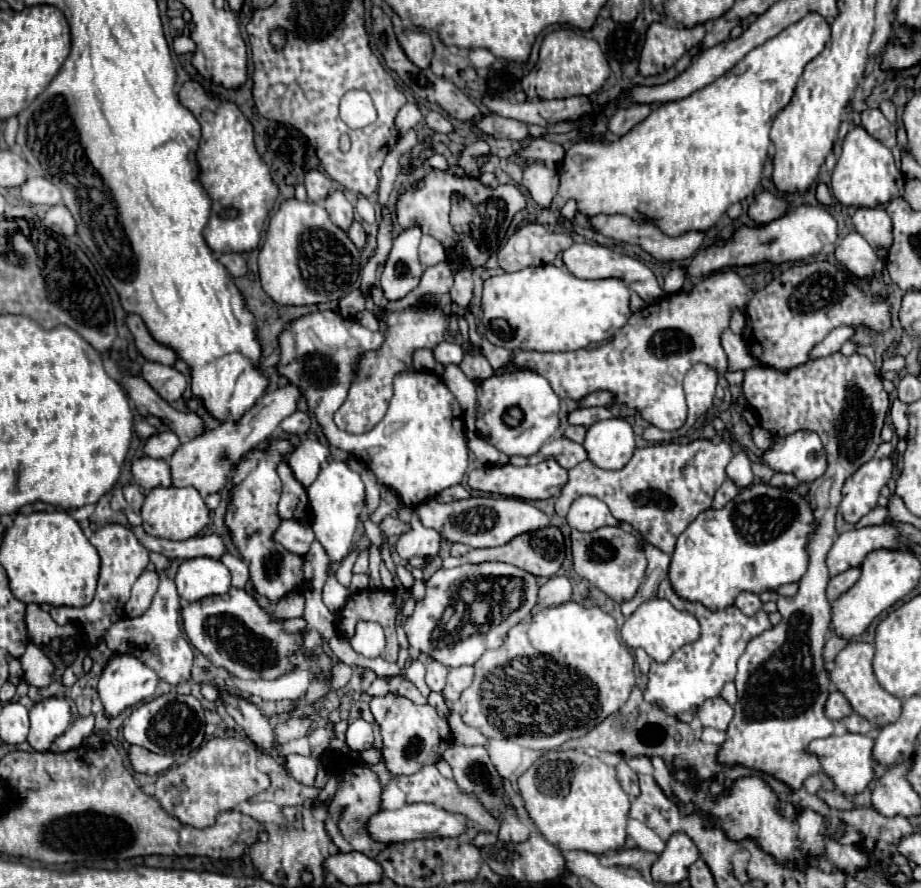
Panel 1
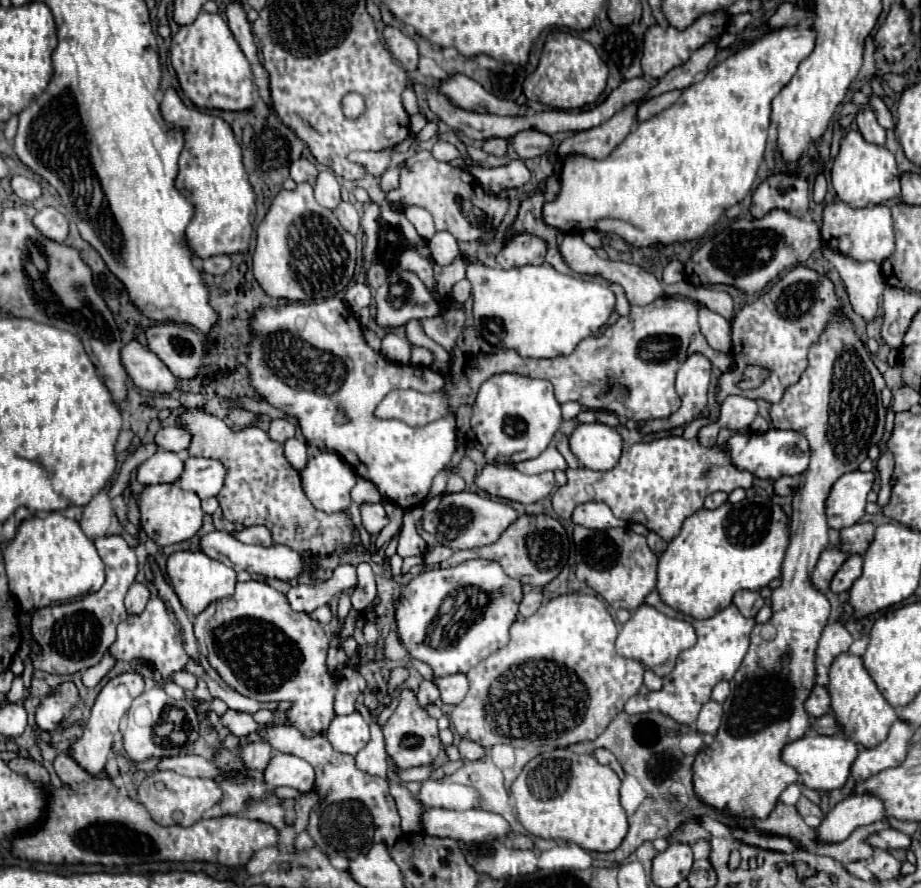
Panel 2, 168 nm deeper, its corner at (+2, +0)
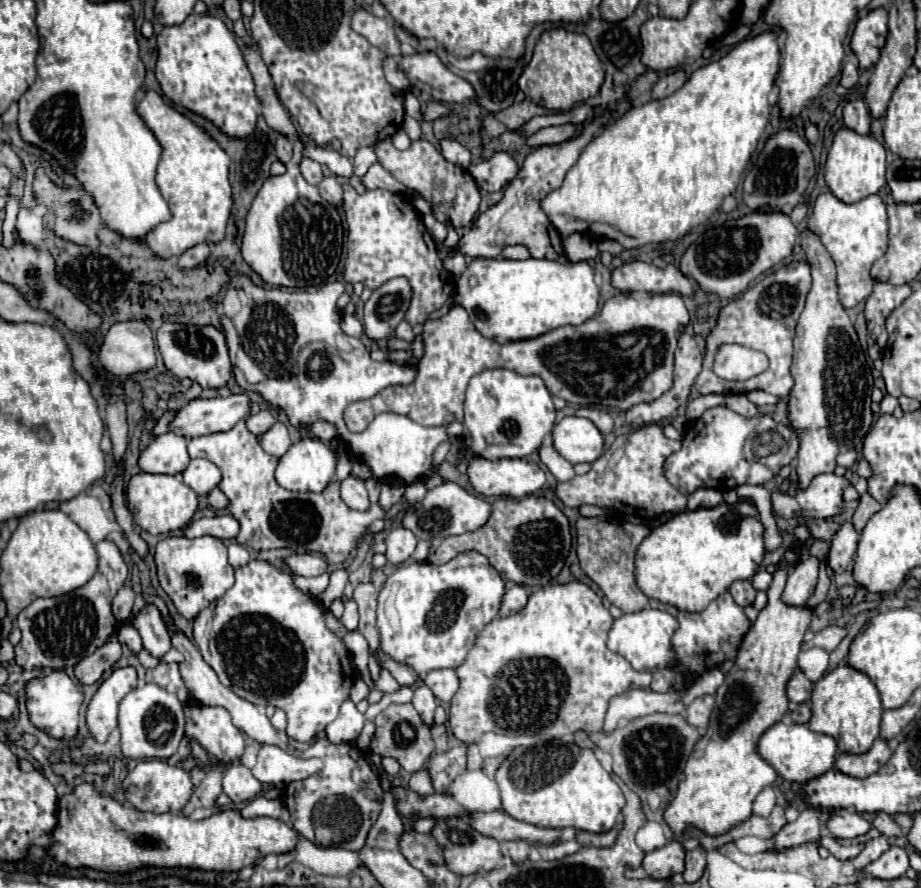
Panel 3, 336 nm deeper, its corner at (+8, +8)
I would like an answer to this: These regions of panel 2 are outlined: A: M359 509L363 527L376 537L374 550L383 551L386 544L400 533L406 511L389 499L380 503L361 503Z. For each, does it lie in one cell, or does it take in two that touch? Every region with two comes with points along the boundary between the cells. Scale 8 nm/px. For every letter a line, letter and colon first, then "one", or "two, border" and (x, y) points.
A: two, border (380, 502), (387, 521), (375, 536)

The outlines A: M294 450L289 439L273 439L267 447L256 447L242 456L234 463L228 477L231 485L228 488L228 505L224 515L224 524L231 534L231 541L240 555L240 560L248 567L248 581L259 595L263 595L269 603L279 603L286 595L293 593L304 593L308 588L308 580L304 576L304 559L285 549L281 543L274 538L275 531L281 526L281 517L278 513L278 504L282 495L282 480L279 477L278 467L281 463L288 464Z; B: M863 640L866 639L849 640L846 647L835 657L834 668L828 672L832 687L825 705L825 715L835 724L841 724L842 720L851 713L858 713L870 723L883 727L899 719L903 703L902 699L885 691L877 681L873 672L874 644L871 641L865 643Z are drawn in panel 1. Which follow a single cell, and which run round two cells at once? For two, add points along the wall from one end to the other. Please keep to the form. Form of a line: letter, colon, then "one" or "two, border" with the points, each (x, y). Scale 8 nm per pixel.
A: one
B: two, border (832, 687), (835, 687), (844, 696), (854, 712)

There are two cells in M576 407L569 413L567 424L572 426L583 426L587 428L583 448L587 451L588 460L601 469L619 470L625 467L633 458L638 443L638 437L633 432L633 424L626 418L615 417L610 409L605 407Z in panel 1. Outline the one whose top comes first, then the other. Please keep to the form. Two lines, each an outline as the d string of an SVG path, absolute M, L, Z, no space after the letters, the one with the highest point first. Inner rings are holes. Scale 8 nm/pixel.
M576 407L569 413L567 424L572 426L591 427L594 423L613 418L613 412L605 407Z
M626 418L606 419L587 428L583 448L588 460L601 469L619 470L633 458L638 437Z

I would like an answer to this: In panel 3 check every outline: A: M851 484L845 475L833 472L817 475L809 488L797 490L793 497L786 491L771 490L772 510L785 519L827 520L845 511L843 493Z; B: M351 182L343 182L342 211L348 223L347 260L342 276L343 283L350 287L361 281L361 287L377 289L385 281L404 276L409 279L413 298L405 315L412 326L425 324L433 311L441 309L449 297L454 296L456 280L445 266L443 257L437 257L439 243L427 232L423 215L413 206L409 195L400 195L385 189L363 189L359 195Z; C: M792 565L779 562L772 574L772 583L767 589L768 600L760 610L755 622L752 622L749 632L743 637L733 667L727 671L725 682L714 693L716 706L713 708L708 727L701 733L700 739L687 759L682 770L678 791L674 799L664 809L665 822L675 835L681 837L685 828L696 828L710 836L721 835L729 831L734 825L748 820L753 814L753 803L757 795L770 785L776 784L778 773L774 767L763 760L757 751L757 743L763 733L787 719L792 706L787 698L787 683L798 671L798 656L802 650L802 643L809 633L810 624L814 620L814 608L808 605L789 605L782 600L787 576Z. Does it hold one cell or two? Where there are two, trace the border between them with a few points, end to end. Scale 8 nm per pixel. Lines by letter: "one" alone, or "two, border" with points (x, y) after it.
A: one
B: one
C: one

